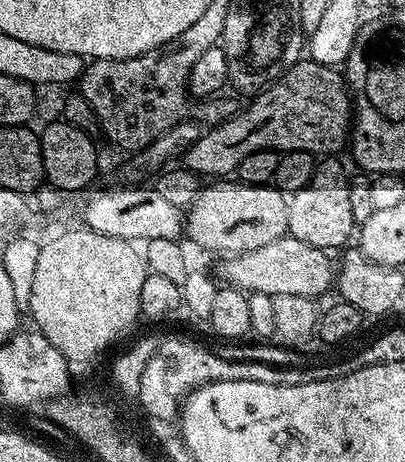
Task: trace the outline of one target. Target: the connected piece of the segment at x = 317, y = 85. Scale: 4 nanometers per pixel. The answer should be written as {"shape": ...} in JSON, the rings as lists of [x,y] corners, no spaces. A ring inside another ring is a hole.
{"shape":[[[308,58],[302,59],[288,72],[284,72],[274,84],[262,88],[250,100],[253,101],[238,116],[230,115],[221,123],[202,131],[199,139],[186,150],[183,157],[184,167],[191,169],[201,178],[206,178],[205,176],[229,178],[238,171],[240,163],[248,155],[255,154],[257,151],[272,149],[278,154],[287,152],[337,154],[344,144],[346,147],[347,137],[351,132],[351,96],[347,91],[342,73],[337,68],[328,68]]]}

